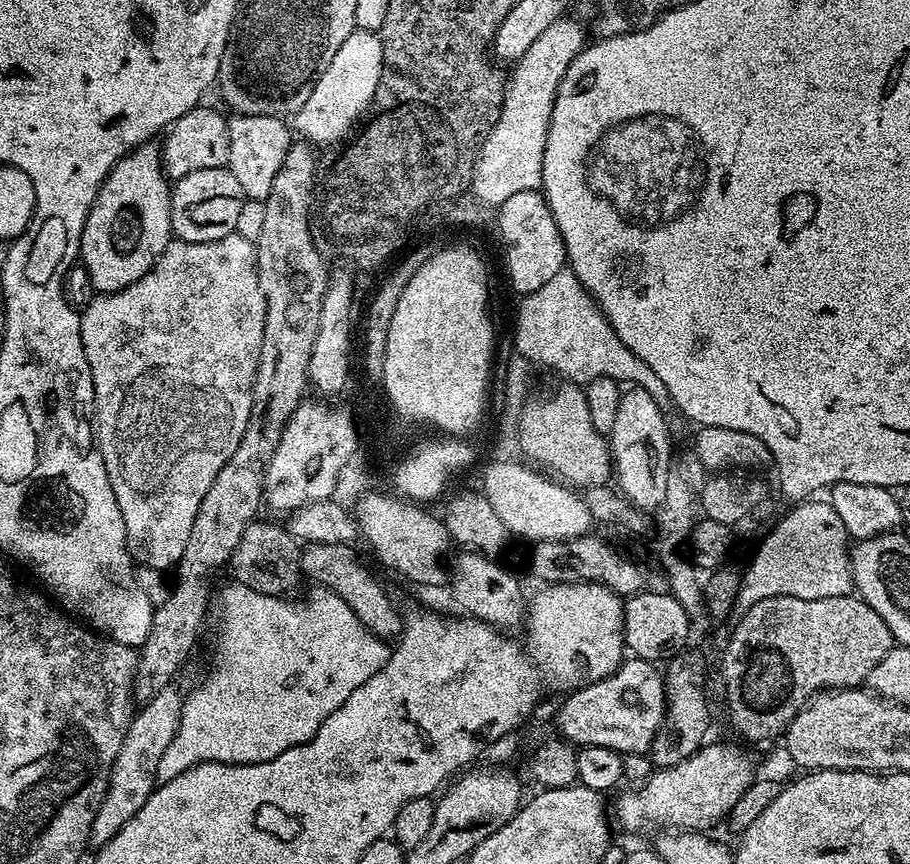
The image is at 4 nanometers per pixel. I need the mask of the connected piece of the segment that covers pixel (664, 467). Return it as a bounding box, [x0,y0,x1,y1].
[610,386,672,510]

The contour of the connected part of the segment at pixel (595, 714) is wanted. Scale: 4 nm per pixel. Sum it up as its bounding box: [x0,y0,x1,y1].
[556,658,666,754]

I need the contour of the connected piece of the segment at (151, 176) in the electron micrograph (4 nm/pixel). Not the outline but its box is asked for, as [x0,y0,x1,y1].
[79,142,173,294]

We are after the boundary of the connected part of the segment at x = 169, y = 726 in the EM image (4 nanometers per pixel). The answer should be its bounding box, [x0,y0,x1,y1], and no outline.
[90,686,182,845]

